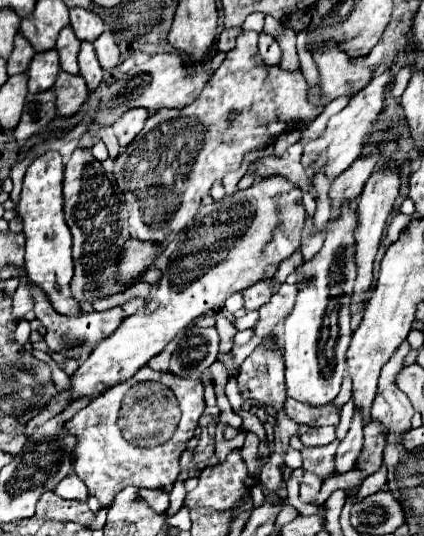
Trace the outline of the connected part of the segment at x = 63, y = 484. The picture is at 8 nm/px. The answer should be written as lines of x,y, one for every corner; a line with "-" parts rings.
69,475
69,477
65,477
65,481
59,481
57,489
53,489
53,491
63,499
87,499
87,495
89,495
85,483
77,475

